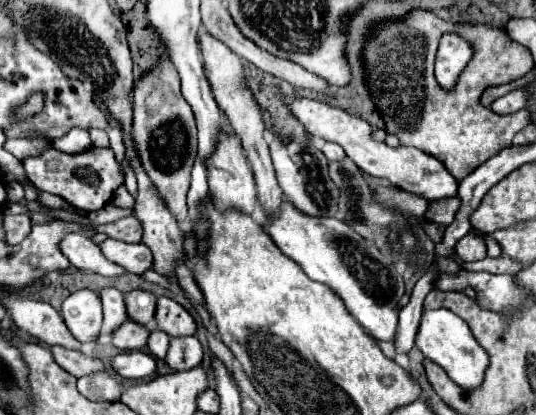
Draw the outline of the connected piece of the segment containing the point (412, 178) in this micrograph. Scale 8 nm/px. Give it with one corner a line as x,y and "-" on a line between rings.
296,96
296,98
284,98
284,104
290,108
292,116
306,128
306,132
310,136
340,144
344,148
346,156
352,158
360,166
362,172
366,172
370,176
386,178
386,180
390,180
392,186
406,190
406,192
412,192
412,194
416,194
428,202
458,196
458,180
434,156
430,156
418,148
406,148
406,146
390,148
384,142
376,142
370,136
372,128
368,122
364,122
362,118
358,118
354,114
348,114
342,108
334,108
326,102

